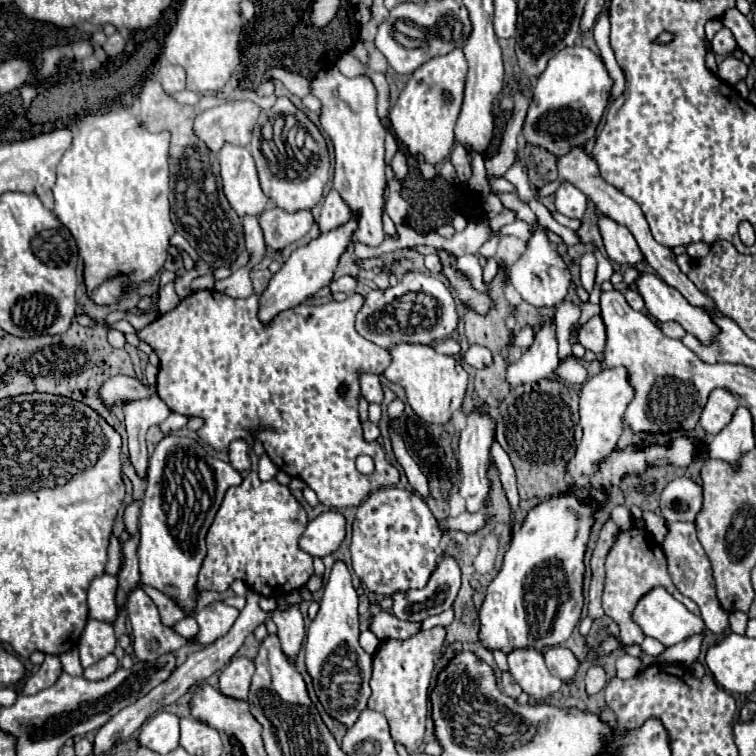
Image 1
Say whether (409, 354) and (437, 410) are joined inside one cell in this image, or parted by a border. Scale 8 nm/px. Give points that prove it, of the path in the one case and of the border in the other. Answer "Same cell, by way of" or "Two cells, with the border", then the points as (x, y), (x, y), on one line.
Same cell, by way of (422, 381)

